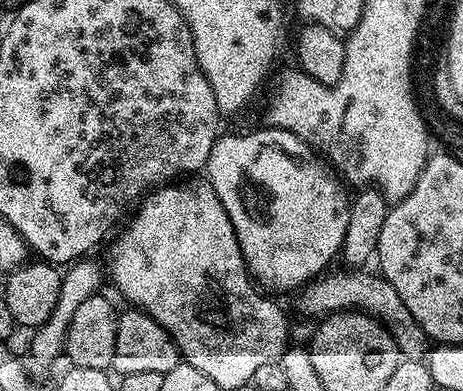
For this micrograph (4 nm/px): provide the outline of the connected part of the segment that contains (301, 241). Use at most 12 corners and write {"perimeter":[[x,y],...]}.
{"perimeter":[[220,134],[205,179],[260,288],[342,252],[349,195],[301,137]]}

